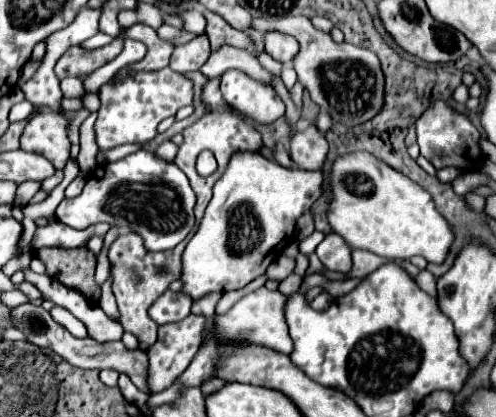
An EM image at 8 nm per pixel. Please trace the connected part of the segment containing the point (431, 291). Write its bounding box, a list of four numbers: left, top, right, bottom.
[415,270,437,297]

